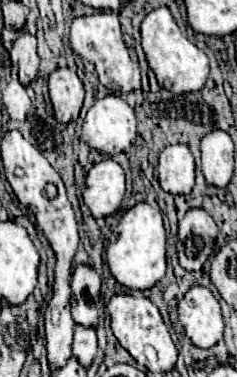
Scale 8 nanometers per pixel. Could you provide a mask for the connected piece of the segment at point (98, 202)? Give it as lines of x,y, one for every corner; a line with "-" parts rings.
105,158
87,172
85,190
81,196
95,218
105,218
113,214
121,206
123,194
125,174
115,160

